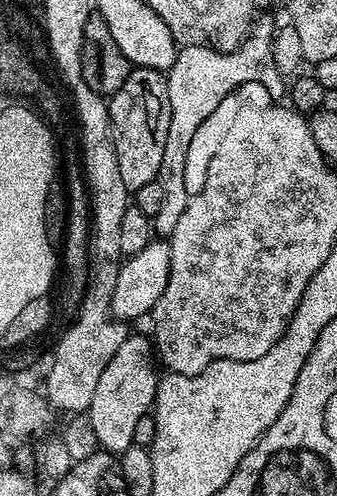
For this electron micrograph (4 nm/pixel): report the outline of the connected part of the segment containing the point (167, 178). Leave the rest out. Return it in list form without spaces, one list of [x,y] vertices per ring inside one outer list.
[[[260,17],[254,23],[253,33],[236,50],[210,50],[204,46],[184,46],[176,53],[170,70],[166,71],[165,81],[169,92],[171,115],[169,116],[169,136],[165,136],[165,156],[161,160],[158,182],[165,188],[165,200],[161,212],[153,220],[156,235],[169,236],[177,228],[177,220],[185,213],[189,189],[187,190],[187,149],[195,138],[195,133],[214,116],[219,105],[238,86],[256,82],[268,90],[270,97],[282,99],[285,82],[279,75],[275,63],[275,50],[271,47],[271,22]]]

